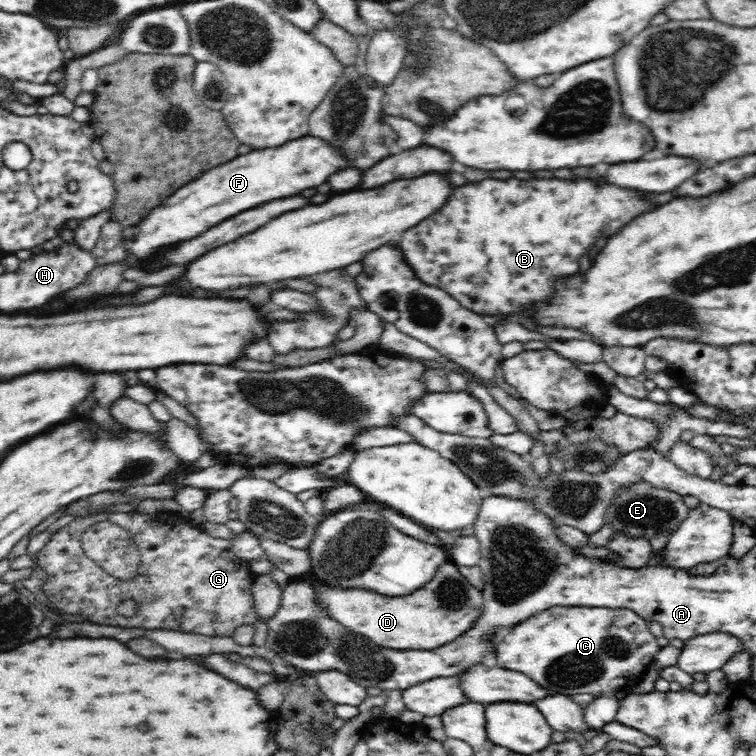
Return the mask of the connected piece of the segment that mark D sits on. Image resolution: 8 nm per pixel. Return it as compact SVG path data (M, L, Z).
M452 562L442 564L426 588L420 588L404 598L384 598L362 590L334 590L309 576L302 579L307 579L314 583L314 587L318 587L318 599L334 619L368 636L378 646L399 651L426 651L450 644L476 624L484 608L480 590L468 584L468 580Z

